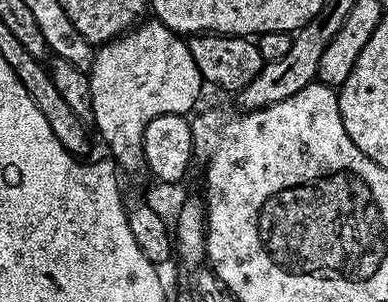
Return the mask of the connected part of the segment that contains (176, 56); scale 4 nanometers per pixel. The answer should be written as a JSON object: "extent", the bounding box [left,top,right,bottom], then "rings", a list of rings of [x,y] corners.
{"extent":[90,20,205,172],"rings":[[[158,20],[140,21],[131,27],[126,34],[120,34],[112,42],[104,42],[96,49],[94,64],[90,68],[90,91],[93,92],[92,123],[101,134],[116,162],[129,172],[143,170],[144,130],[149,120],[166,114],[190,115],[199,93],[205,89],[205,83],[197,64],[193,64],[193,56],[189,52],[187,42]]]}

